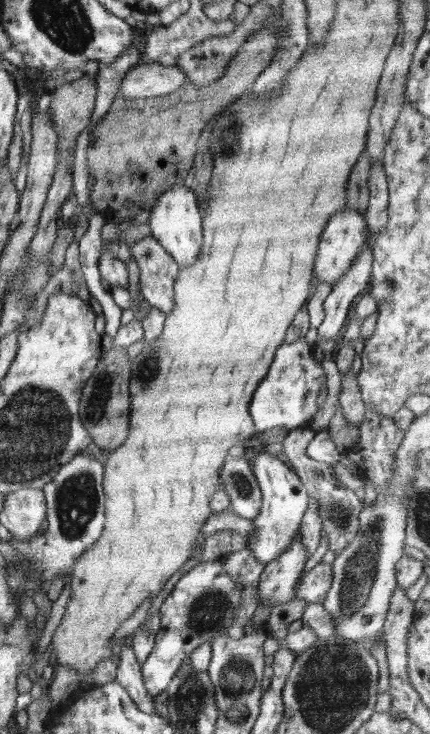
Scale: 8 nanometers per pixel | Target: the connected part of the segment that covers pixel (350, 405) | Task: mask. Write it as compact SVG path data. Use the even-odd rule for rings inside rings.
M350 371L341 378L341 387L339 402L342 406L344 416L348 423L359 428L364 420L365 404L361 398L361 389L358 385L358 377Z

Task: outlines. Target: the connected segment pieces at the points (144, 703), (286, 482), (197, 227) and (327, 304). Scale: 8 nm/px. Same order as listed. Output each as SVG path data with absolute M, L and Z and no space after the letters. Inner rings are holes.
M132 642L127 648L126 644L122 644L122 646L124 648L120 650L115 680L128 691L128 694L136 702L136 706L140 711L149 715L156 715L154 711L154 697L148 694L148 690L144 686L140 662L136 659Z
M255 442L257 454L252 458L252 471L262 494L260 513L252 519L256 530L246 539L246 549L252 550L258 562L267 565L294 542L298 530L301 530L302 518L308 509L309 494L298 474L292 470L283 457L270 454L265 445Z
M183 184L174 185L164 191L156 207L150 211L147 224L150 226L151 236L174 258L178 268L194 263L199 256L203 240L202 216L196 194Z
M372 244L368 249L364 248L350 270L334 284L332 290L323 302L325 317L318 326L318 335L322 340L336 339L342 326L346 324L348 312L352 308L356 298L363 295L370 288L373 266Z

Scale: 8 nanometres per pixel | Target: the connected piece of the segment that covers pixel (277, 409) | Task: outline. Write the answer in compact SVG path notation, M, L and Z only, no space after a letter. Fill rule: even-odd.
M303 337L296 342L284 342L276 349L274 362L270 364L250 402L250 416L260 433L278 426L284 426L285 430L303 426L304 431L308 430L318 411L316 399L320 387L326 382L321 364L314 359L314 347L310 347Z

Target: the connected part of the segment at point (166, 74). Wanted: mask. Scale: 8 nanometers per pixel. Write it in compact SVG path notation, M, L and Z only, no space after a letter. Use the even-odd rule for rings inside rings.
M159 62L136 64L122 77L116 97L148 99L179 92L184 83L191 82L188 74L177 65L163 66Z

